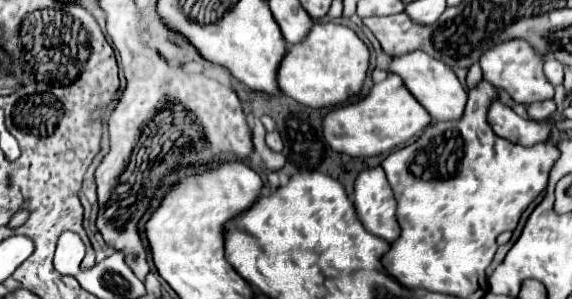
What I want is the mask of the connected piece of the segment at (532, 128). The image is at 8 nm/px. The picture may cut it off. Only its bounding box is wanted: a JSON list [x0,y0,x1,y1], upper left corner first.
[490,101,548,147]

